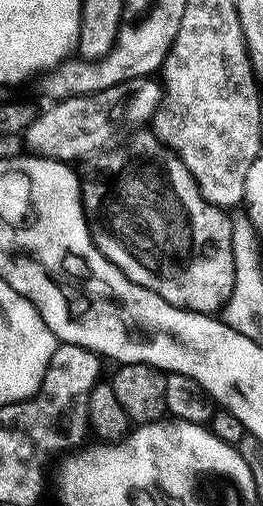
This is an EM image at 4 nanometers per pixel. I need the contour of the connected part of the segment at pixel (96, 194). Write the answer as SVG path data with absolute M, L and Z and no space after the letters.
M132 138L128 142L128 150L112 149L101 148L95 153L89 154L78 166L80 202L84 206L84 218L88 222L88 231L92 237L92 243L99 248L102 256L106 256L106 260L113 262L127 278L134 280L134 284L142 284L142 288L150 288L155 294L162 296L162 300L199 314L215 315L217 312L223 311L236 279L234 248L232 247L232 219L229 211L204 199L200 185L197 184L194 176L188 170L183 157L175 149L172 149L173 151L167 150L158 139Z

